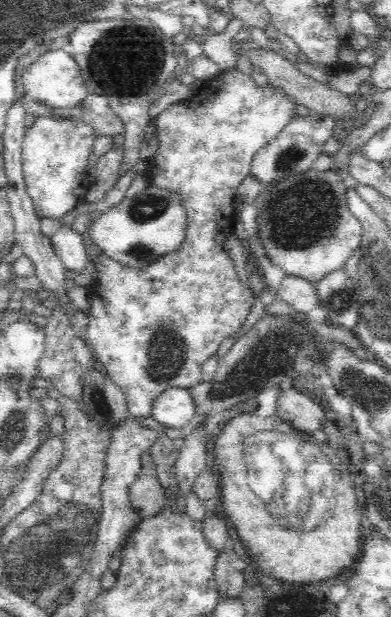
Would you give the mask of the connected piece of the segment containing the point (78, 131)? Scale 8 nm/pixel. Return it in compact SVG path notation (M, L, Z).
M36 117L28 123L23 138L22 167L26 187L40 218L62 219L77 205L85 203L85 195L92 185L86 168L96 138L92 127L68 119Z

